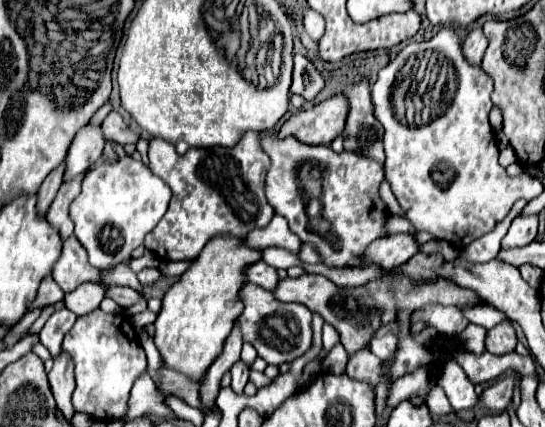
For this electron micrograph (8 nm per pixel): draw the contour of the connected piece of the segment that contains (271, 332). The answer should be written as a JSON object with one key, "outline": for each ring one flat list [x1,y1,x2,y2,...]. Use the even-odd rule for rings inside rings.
{"outline":[[246,283,246,287,242,287,242,303,244,313,238,317,236,325,242,327,244,341,254,345,258,357,262,357,268,365,280,367,282,363,292,363,312,347,312,315,308,307,302,307,300,303,282,303,270,291,252,283],[286,317,294,317,294,333,288,333,284,327],[278,327,282,327,286,333,278,333]]}

